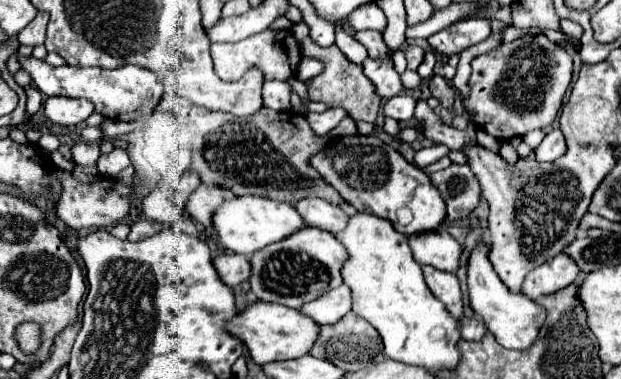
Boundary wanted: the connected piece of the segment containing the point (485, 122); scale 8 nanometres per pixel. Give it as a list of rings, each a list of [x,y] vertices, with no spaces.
[[[527,35],[471,61],[471,97],[463,105],[477,111],[475,123],[499,141],[523,137],[527,131],[549,127],[561,109],[561,99],[571,83],[573,59],[557,43],[545,45],[545,35]]]

